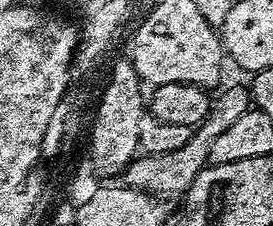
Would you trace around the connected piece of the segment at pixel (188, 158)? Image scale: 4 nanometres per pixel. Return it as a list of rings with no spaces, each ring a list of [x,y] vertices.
[[[235,84],[232,88],[225,89],[219,97],[216,95],[212,99],[209,114],[192,131],[189,142],[185,142],[185,146],[181,146],[181,150],[173,150],[173,154],[136,155],[125,169],[126,186],[142,192],[151,192],[155,196],[164,198],[182,197],[186,193],[187,187],[193,182],[193,178],[197,178],[199,171],[207,167],[211,159],[213,141],[223,131],[229,130],[229,126],[233,126],[233,122],[237,122],[237,118],[241,118],[241,114],[252,111],[252,108],[253,101],[250,91],[244,85],[242,88],[241,85]]]

